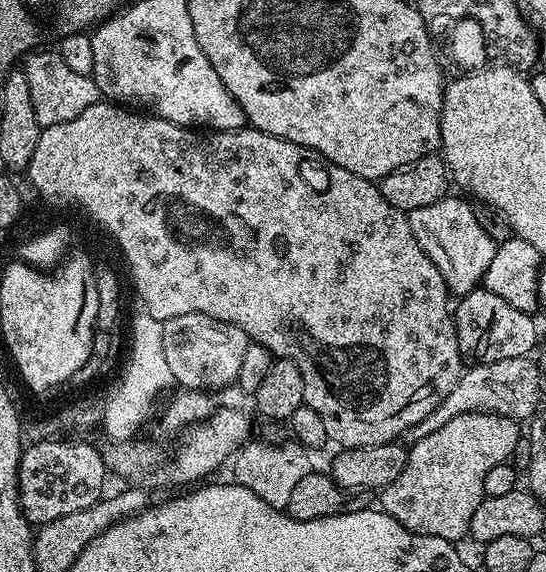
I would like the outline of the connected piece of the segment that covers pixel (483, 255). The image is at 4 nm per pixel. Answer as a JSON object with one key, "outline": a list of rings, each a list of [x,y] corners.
{"outline":[[[449,196],[438,200],[438,204],[426,204],[426,208],[407,211],[414,240],[418,240],[422,252],[430,256],[434,268],[438,268],[442,280],[448,286],[449,295],[452,296],[469,294],[483,283],[484,273],[486,268],[490,268],[490,260],[494,260],[498,245],[490,240],[490,236],[486,236],[482,224],[478,224],[478,216],[474,216],[472,211],[473,203],[460,198]]]}

